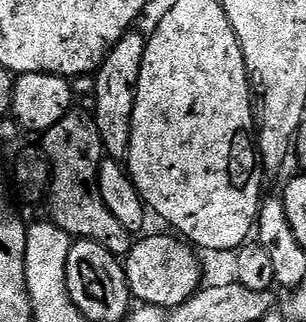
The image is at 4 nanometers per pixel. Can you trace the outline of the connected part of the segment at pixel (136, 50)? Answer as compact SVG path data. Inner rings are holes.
M130 31L111 50L96 73L96 109L94 116L102 135L105 154L111 160L128 158L130 135L133 129L133 111L136 102L138 79L141 78L142 59L145 58L147 38L137 31Z

